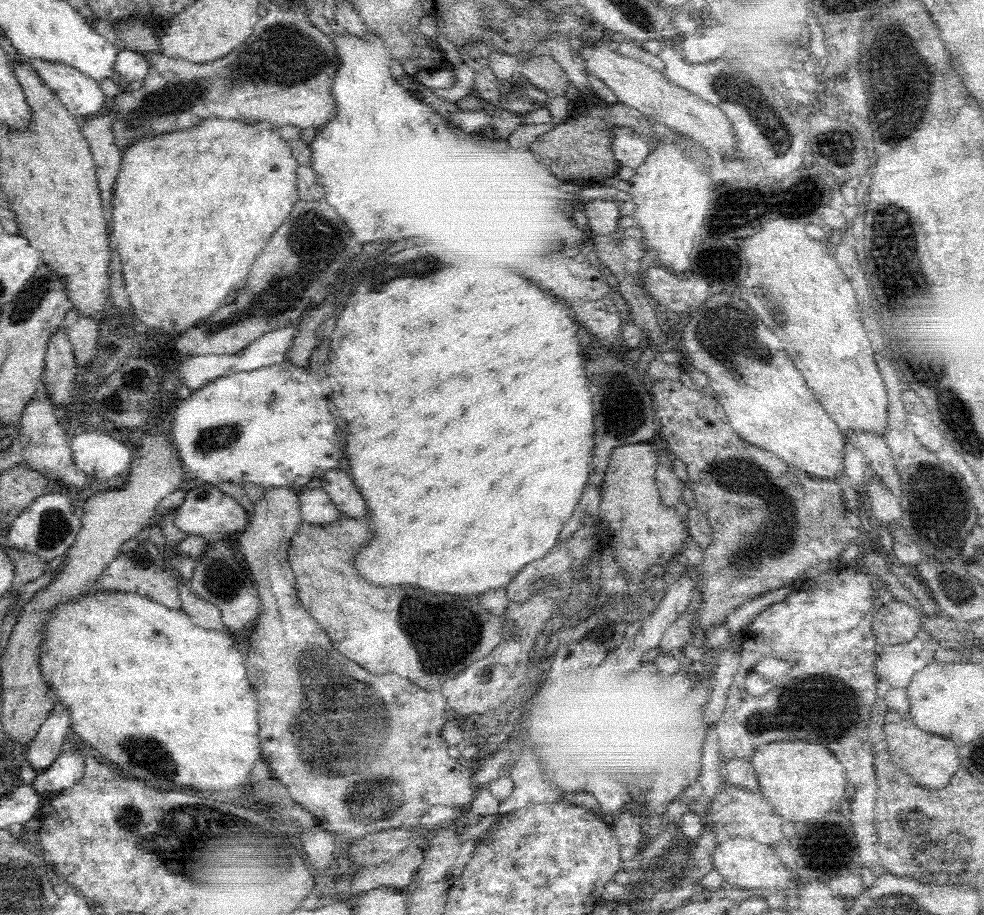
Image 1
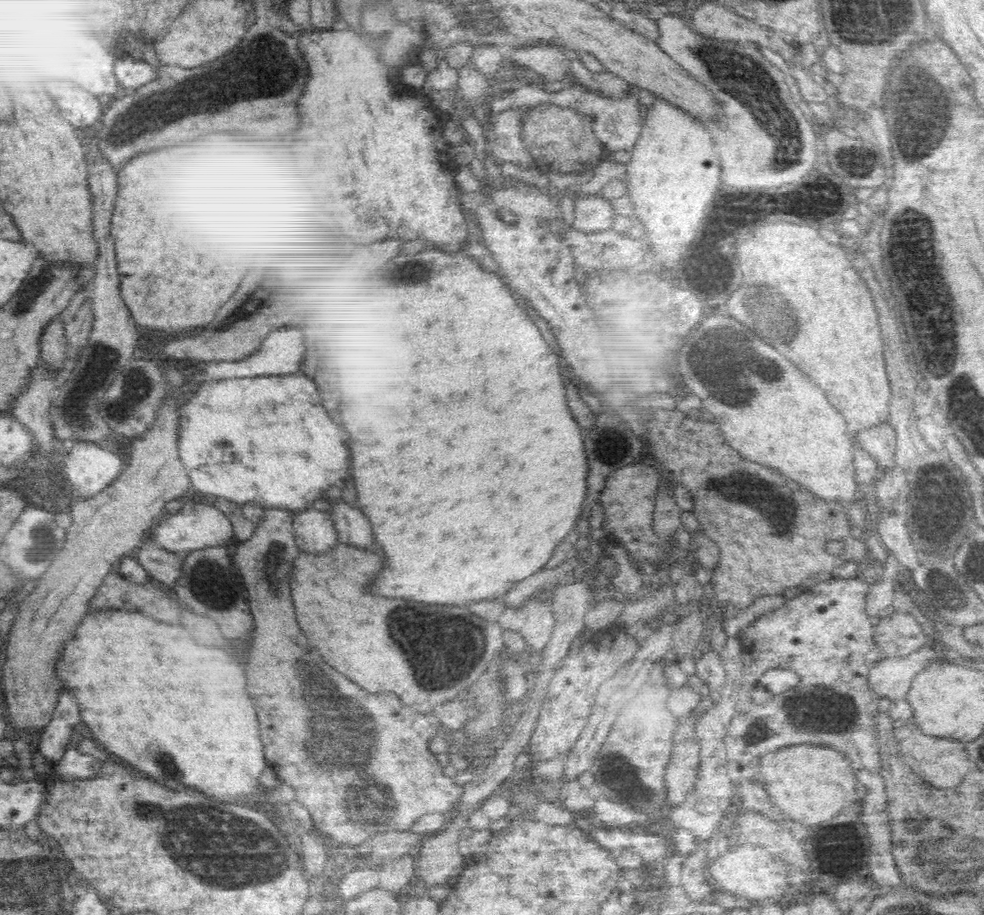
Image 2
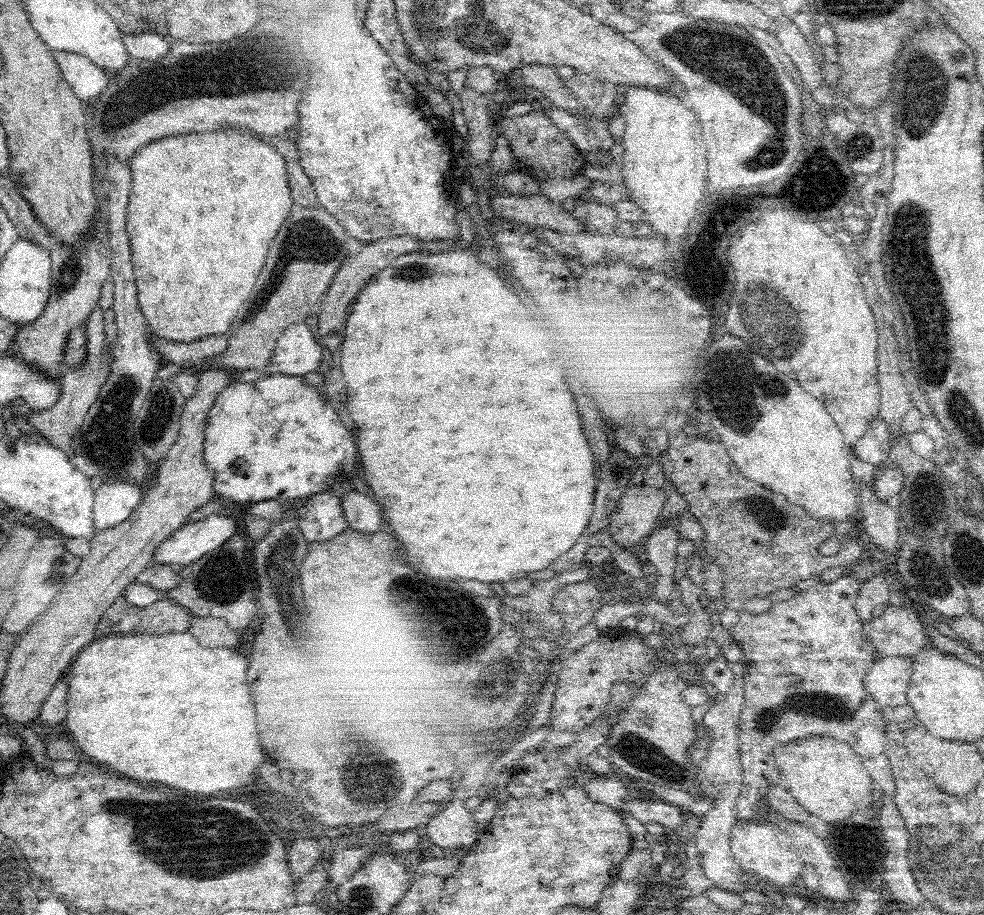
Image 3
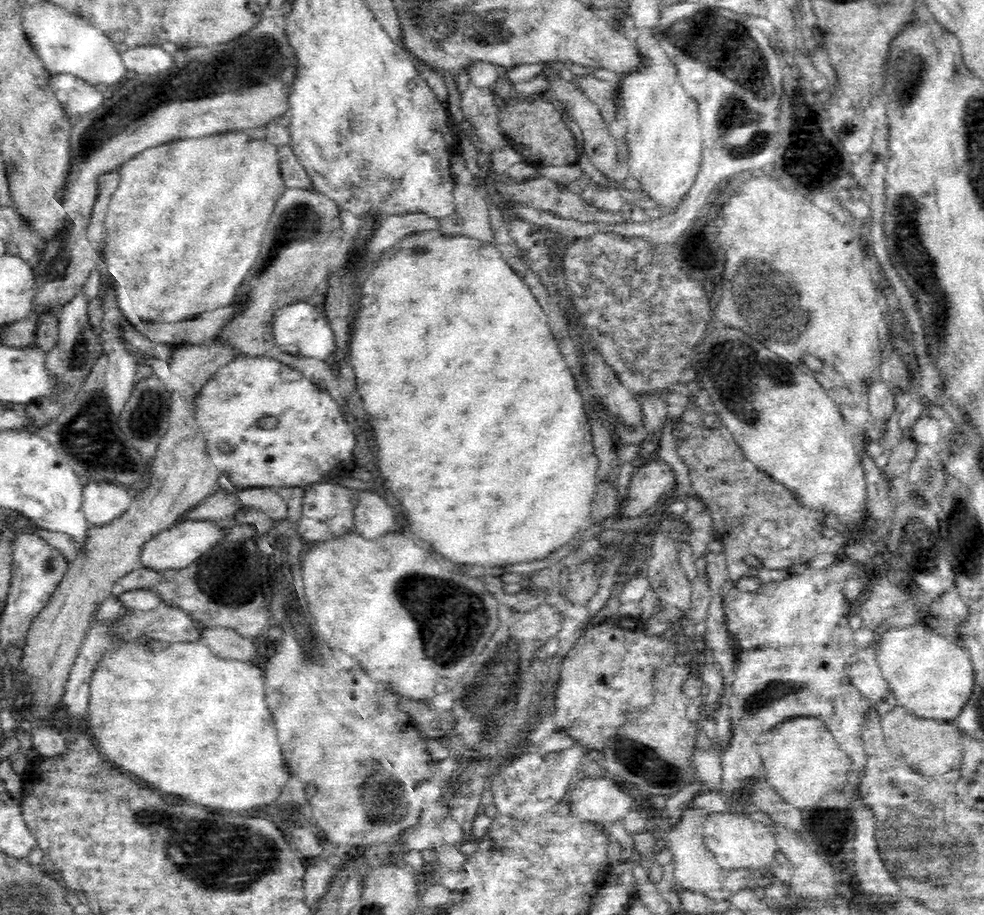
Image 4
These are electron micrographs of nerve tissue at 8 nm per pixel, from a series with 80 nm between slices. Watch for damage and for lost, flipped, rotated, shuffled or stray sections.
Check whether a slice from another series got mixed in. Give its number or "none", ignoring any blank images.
none

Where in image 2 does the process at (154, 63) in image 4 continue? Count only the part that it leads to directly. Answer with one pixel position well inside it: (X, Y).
(129, 72)

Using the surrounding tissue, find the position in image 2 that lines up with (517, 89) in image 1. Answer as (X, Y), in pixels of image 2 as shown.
(500, 68)

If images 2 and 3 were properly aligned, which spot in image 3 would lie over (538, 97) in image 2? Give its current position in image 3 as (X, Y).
(527, 108)

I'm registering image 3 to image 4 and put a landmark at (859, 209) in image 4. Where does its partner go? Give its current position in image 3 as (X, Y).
(864, 226)

